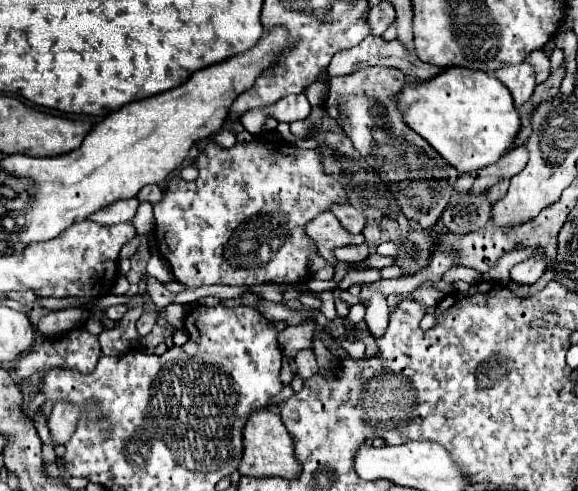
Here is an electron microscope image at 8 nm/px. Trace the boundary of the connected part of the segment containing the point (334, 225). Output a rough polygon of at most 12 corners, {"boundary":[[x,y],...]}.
{"boundary":[[332,212],[306,224],[320,256],[338,264],[334,248],[364,242],[350,234]]}

